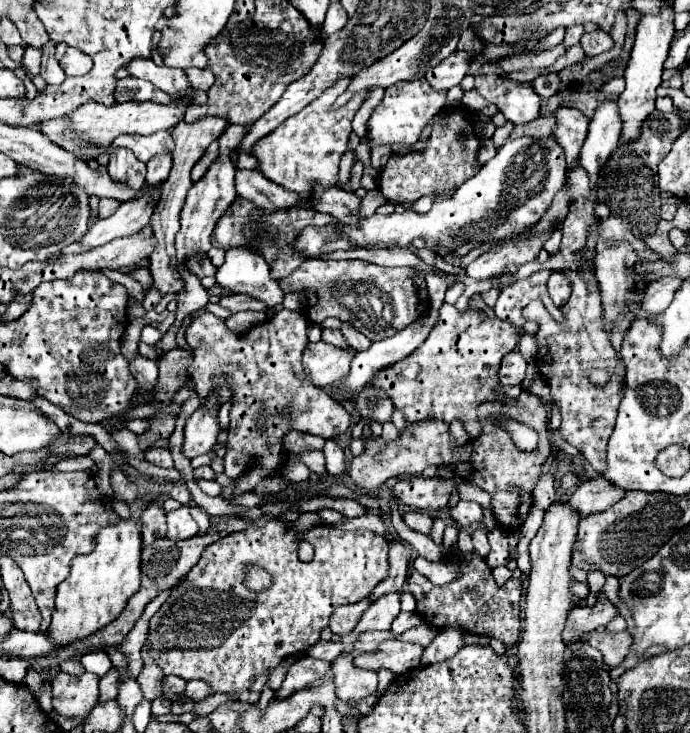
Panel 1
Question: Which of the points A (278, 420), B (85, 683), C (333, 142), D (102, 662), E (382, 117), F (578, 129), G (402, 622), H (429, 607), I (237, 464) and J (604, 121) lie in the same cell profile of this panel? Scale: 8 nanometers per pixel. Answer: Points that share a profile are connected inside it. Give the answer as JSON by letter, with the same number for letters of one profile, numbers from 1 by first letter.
{"A":1,"B":2,"C":3,"D":4,"E":5,"F":6,"G":7,"H":8,"I":1,"J":9}

